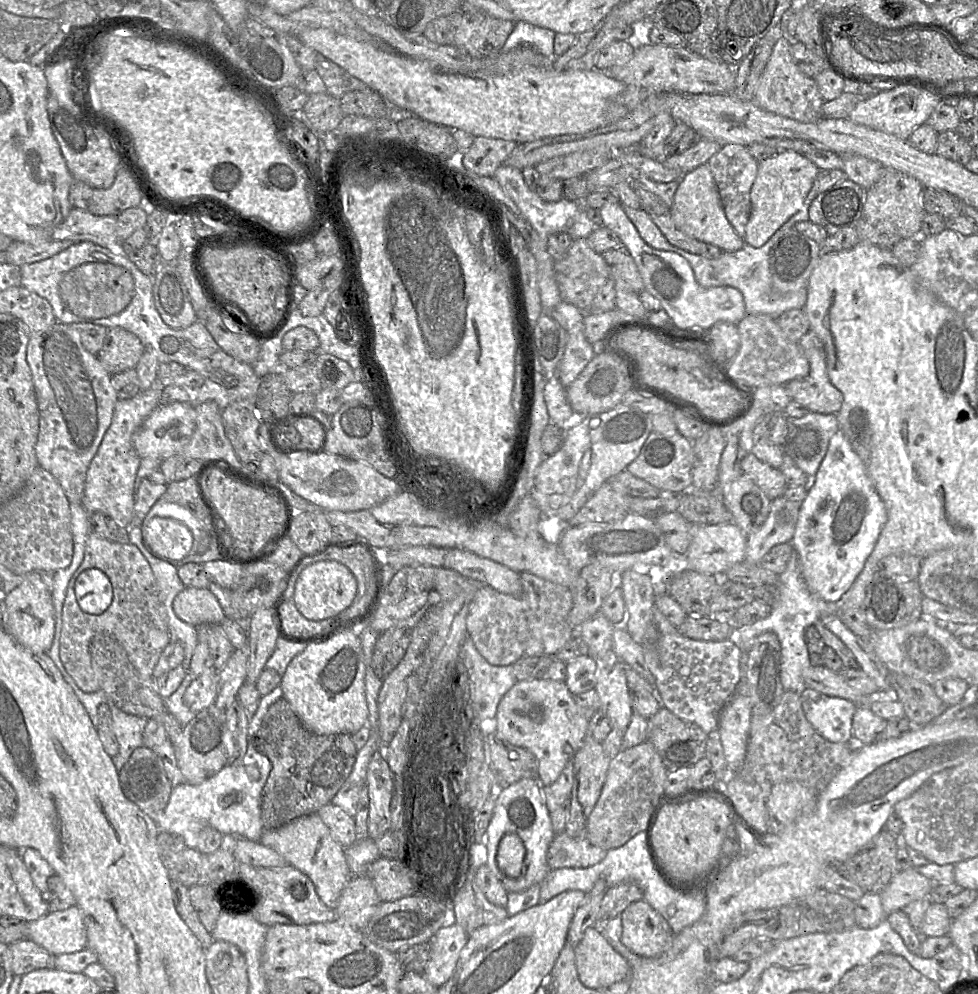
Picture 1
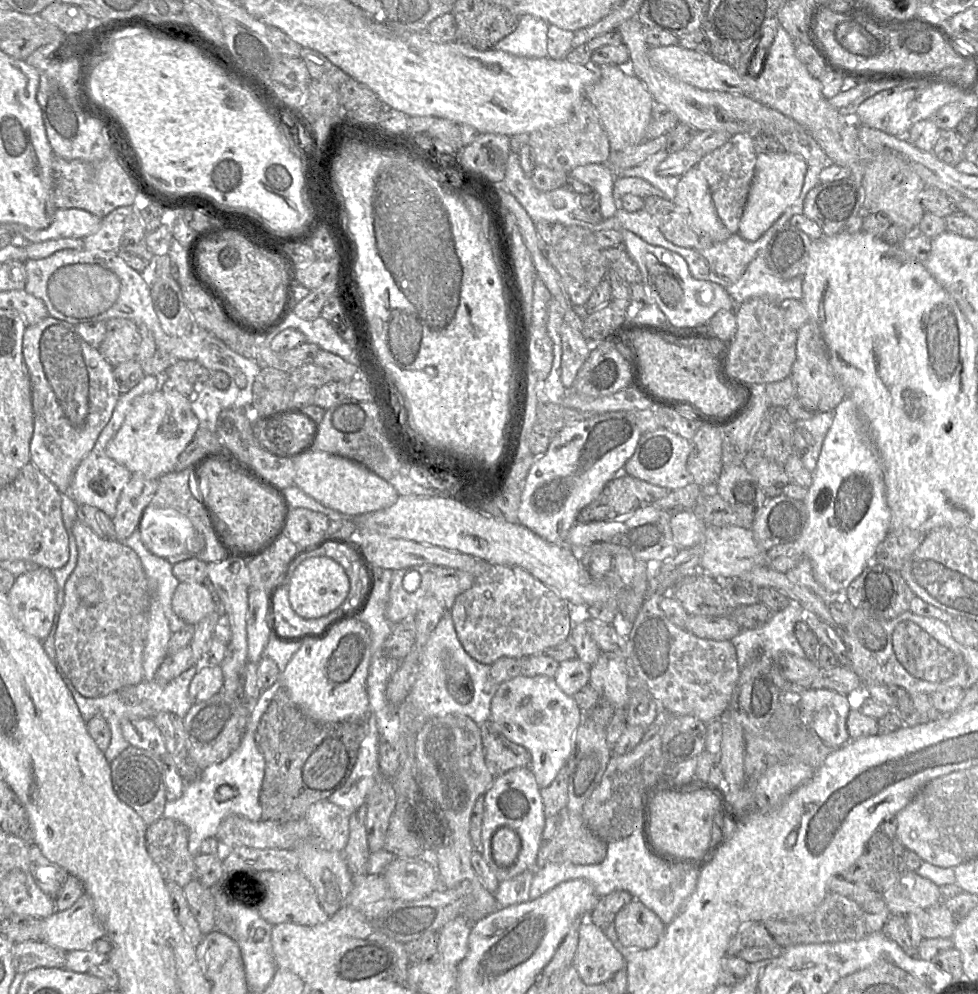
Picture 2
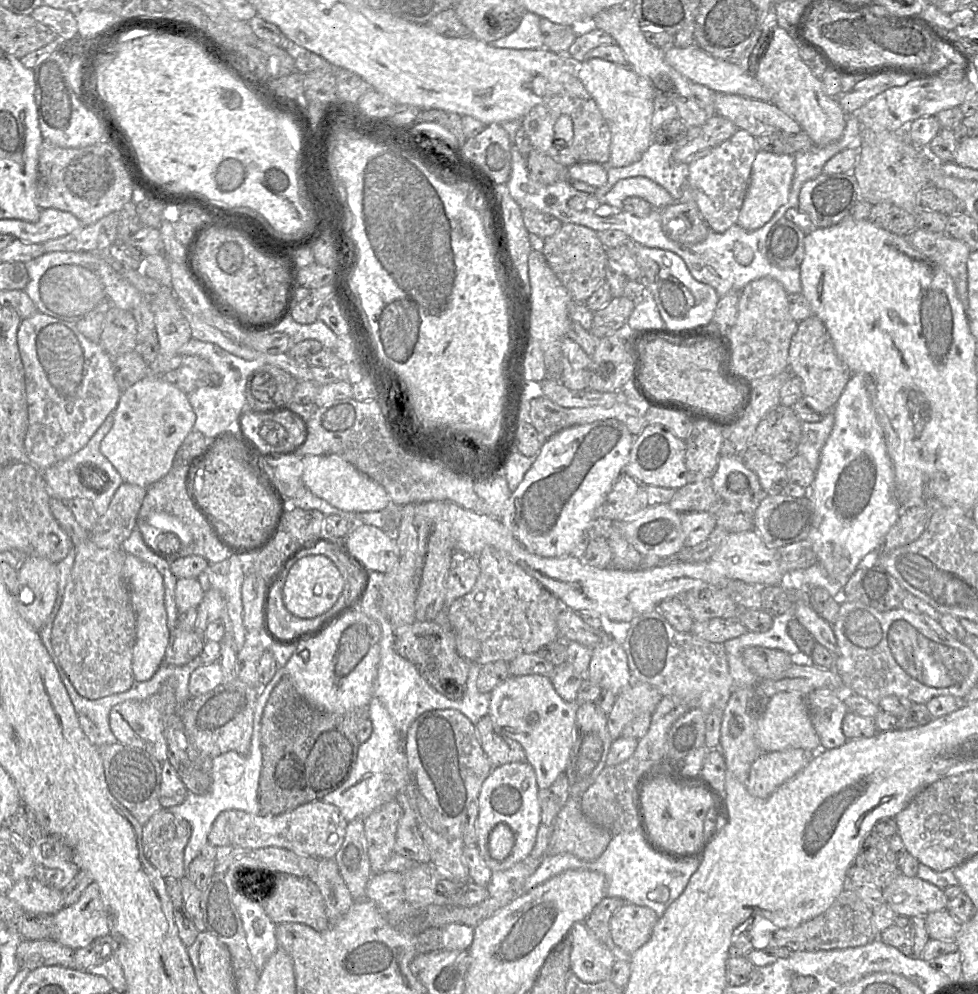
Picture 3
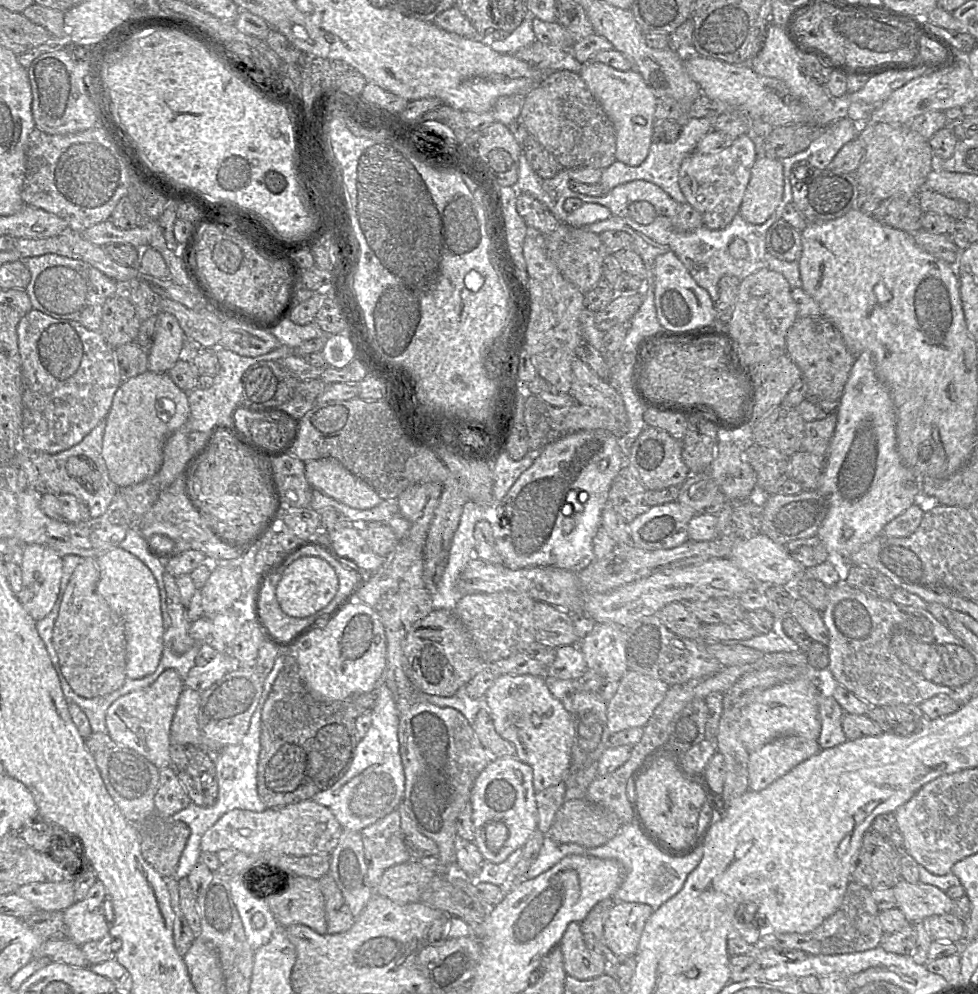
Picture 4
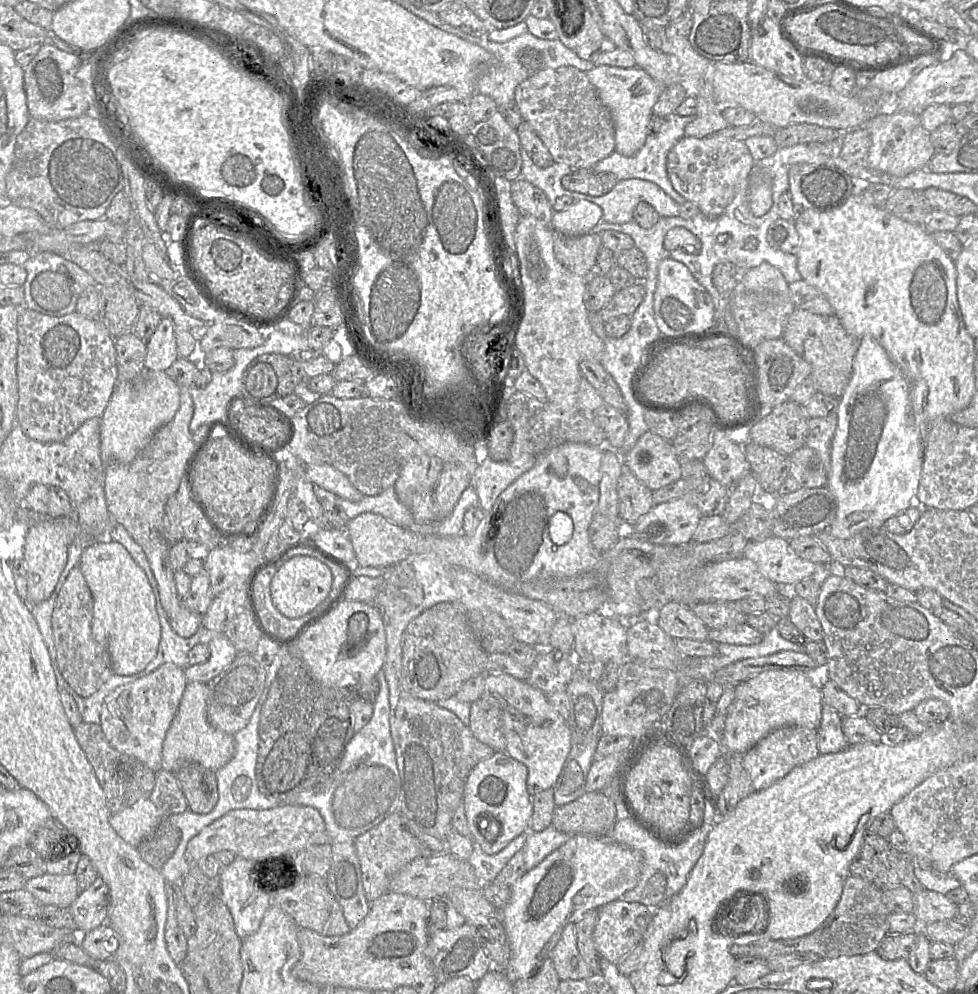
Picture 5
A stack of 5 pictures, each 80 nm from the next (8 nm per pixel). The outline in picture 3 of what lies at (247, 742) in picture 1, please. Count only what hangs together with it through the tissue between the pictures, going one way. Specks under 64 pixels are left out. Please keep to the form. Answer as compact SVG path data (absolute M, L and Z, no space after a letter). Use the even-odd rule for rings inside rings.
M278 668L271 681L259 689L253 717L253 730L249 752L247 754L240 754L235 751L229 751L213 758L212 787L210 792L205 795L196 795L188 792L181 804L167 809L176 818L186 820L191 826L191 836L184 851L184 868L186 873L189 864L200 855L202 848L208 843L208 835L212 829L212 825L223 811L241 810L252 815L261 813L258 802L259 780L263 764L260 740L261 718L273 688L285 675L284 668Z

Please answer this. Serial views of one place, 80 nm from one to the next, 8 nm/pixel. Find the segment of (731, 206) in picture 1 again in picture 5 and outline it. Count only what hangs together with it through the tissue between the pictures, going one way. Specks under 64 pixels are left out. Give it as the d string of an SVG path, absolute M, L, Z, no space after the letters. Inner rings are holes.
M709 135L709 136L706 136L703 138L685 136L673 146L673 148L670 150L668 157L667 157L668 177L671 181L674 189L680 195L682 195L687 201L690 201L690 202L693 202L694 204L696 204L698 206L700 212L709 219L716 219L716 218L720 217L725 212L727 206L733 201L735 196L742 189L748 189L749 178L750 178L752 172L754 171L754 169L755 169L755 161L754 161L748 147L745 145L744 141L729 140L729 139L724 138L723 136L719 136L719 135Z

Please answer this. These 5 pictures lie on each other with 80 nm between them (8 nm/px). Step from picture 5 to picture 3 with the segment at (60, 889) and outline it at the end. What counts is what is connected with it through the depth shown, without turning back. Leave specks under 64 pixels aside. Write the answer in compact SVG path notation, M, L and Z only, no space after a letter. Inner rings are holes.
M36 879L18 881L5 895L18 903L25 913L55 915L65 907L61 890L49 888Z

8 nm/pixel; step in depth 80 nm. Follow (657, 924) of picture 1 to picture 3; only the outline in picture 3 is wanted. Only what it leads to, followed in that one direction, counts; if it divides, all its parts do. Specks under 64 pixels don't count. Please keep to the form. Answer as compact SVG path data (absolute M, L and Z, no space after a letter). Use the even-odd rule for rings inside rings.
M624 903L612 915L609 932L614 944L631 955L650 939L658 919L651 908Z

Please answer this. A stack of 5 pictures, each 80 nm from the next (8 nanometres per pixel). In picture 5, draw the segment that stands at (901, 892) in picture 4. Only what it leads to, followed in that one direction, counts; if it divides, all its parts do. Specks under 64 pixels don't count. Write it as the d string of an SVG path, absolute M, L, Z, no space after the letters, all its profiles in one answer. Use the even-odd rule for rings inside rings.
M923 888L920 892L913 893L913 914L920 925L931 922L953 919L958 905L951 901L945 894Z

